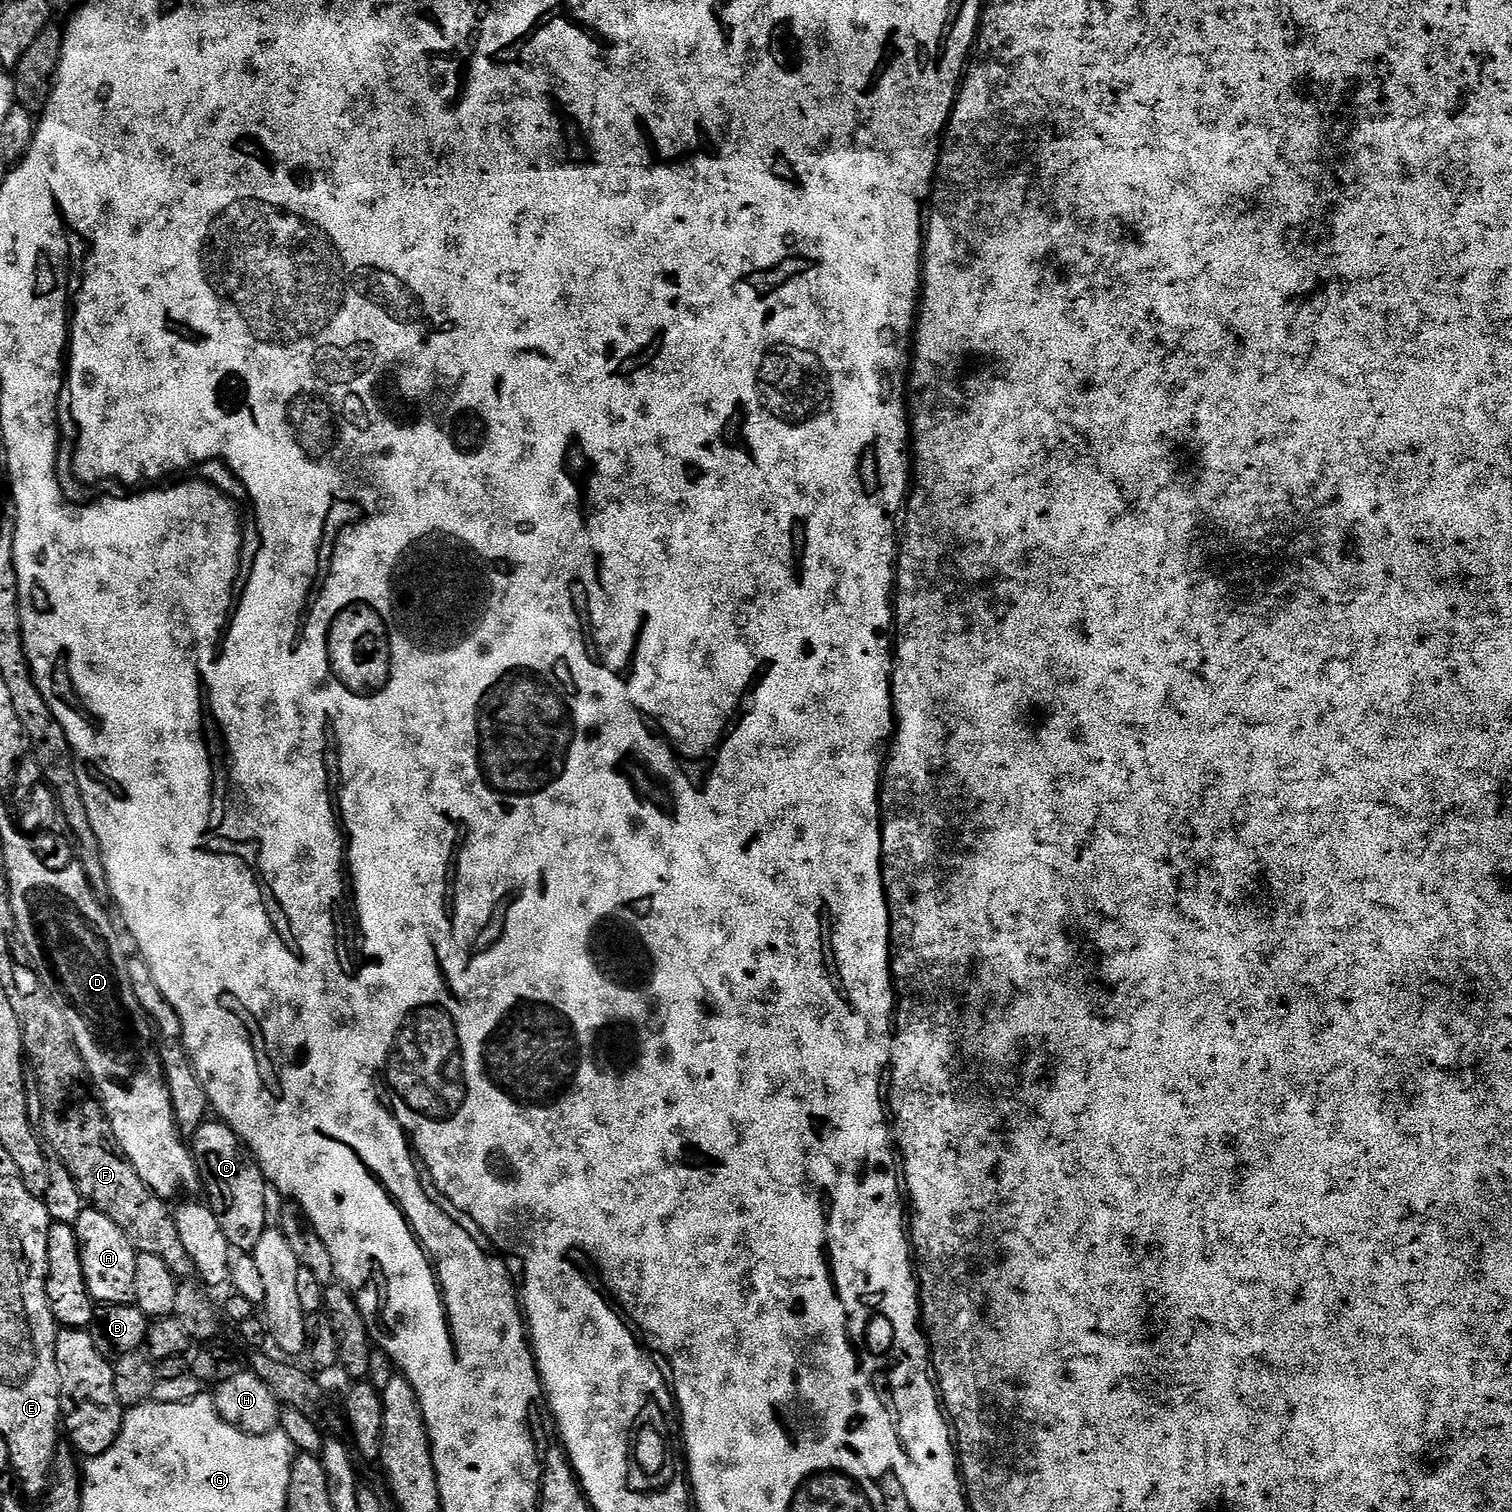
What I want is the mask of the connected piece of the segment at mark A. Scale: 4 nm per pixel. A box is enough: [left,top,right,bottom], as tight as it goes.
[75,1206,136,1305]

